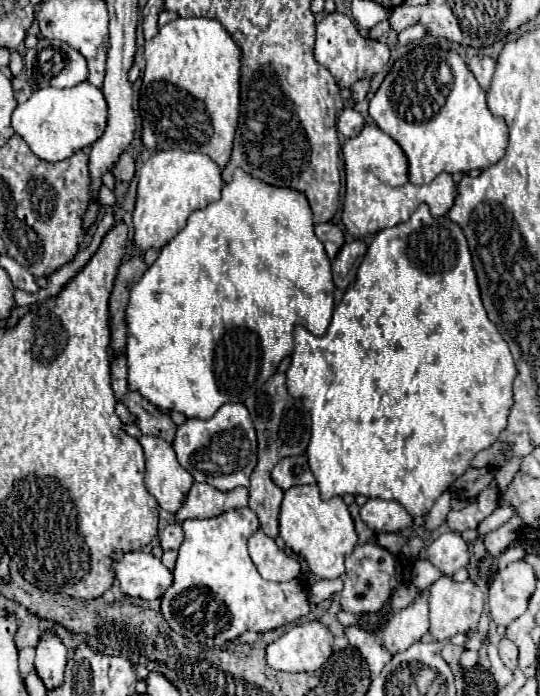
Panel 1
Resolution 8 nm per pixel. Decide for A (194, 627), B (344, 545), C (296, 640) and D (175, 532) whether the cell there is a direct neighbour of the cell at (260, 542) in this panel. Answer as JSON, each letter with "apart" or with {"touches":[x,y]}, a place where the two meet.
{"A":{"touches":[257,568]},"B":{"touches":[289,552]},"C":"apart","D":"apart"}

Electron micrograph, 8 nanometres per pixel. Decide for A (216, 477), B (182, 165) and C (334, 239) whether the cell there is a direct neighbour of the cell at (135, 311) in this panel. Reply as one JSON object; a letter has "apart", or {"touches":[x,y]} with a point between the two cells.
{"A":{"touches":[216,411]},"B":{"touches":[191,213]},"C":{"touches":[321,243]}}

